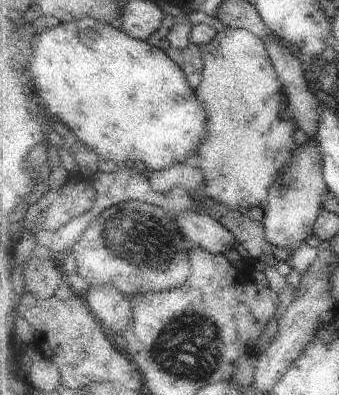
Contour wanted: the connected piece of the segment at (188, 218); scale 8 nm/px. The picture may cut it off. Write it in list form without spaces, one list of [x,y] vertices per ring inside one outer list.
[[[182,212],[176,215],[180,232],[190,238],[193,244],[212,253],[224,254],[231,250],[243,253],[242,244],[234,234],[217,218],[198,212]]]

